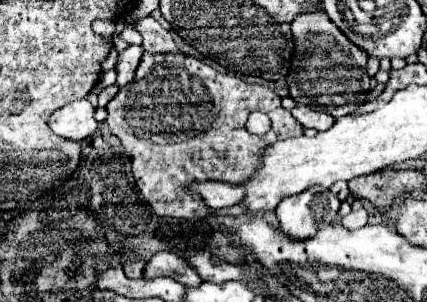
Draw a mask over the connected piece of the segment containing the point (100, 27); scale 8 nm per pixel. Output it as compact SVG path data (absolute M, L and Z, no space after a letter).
M94 20L92 22L92 30L96 32L96 34L100 34L100 36L104 36L110 44L112 44L112 34L114 34L114 30L116 30L116 22L112 22L112 20Z

